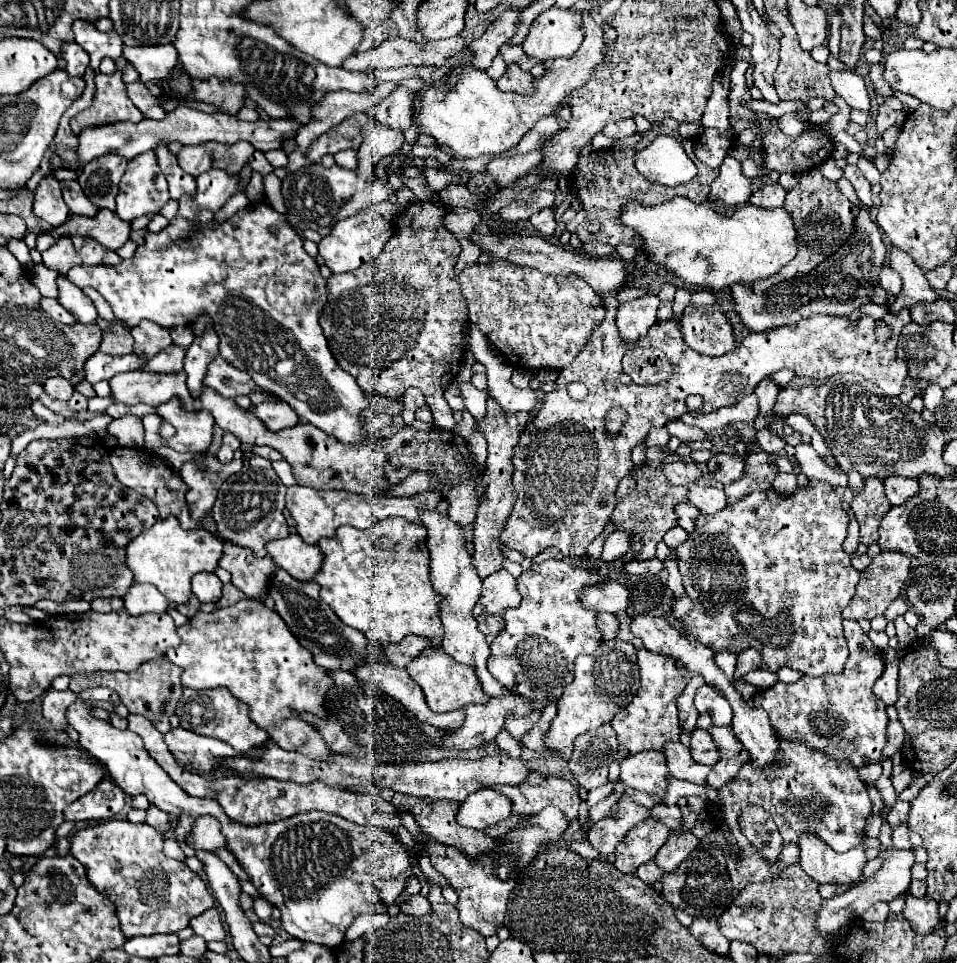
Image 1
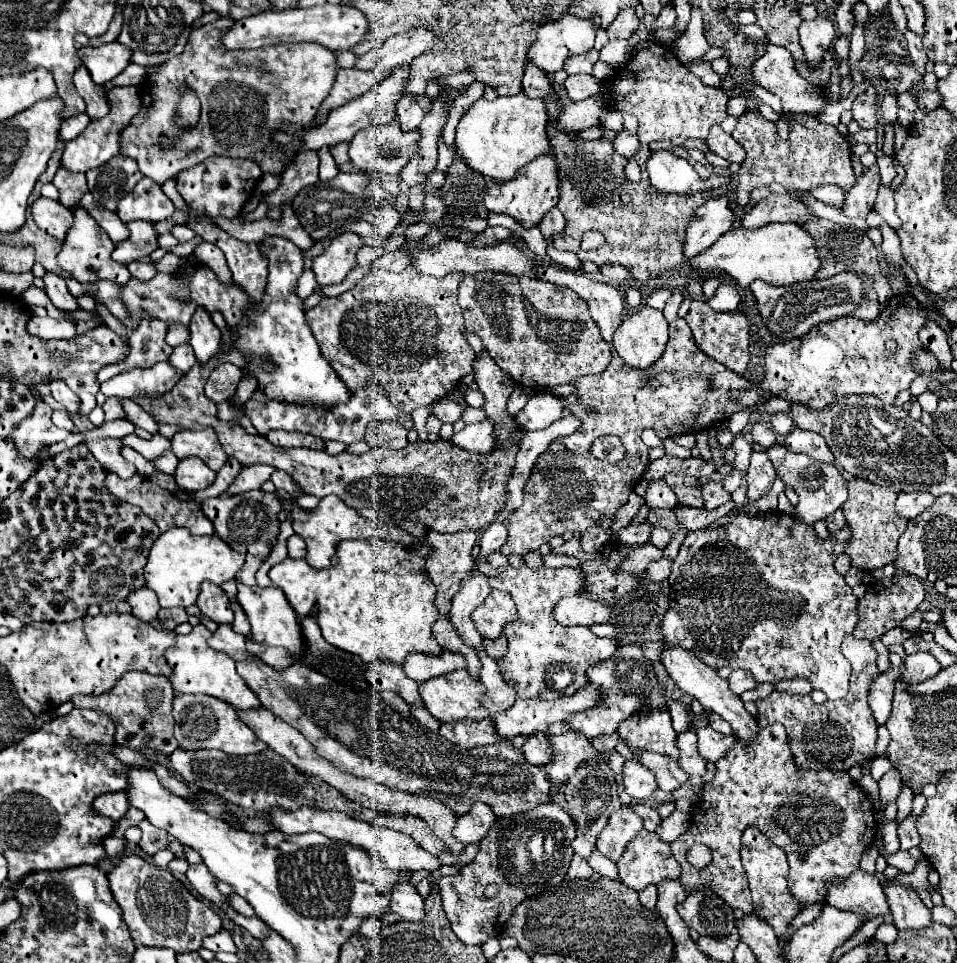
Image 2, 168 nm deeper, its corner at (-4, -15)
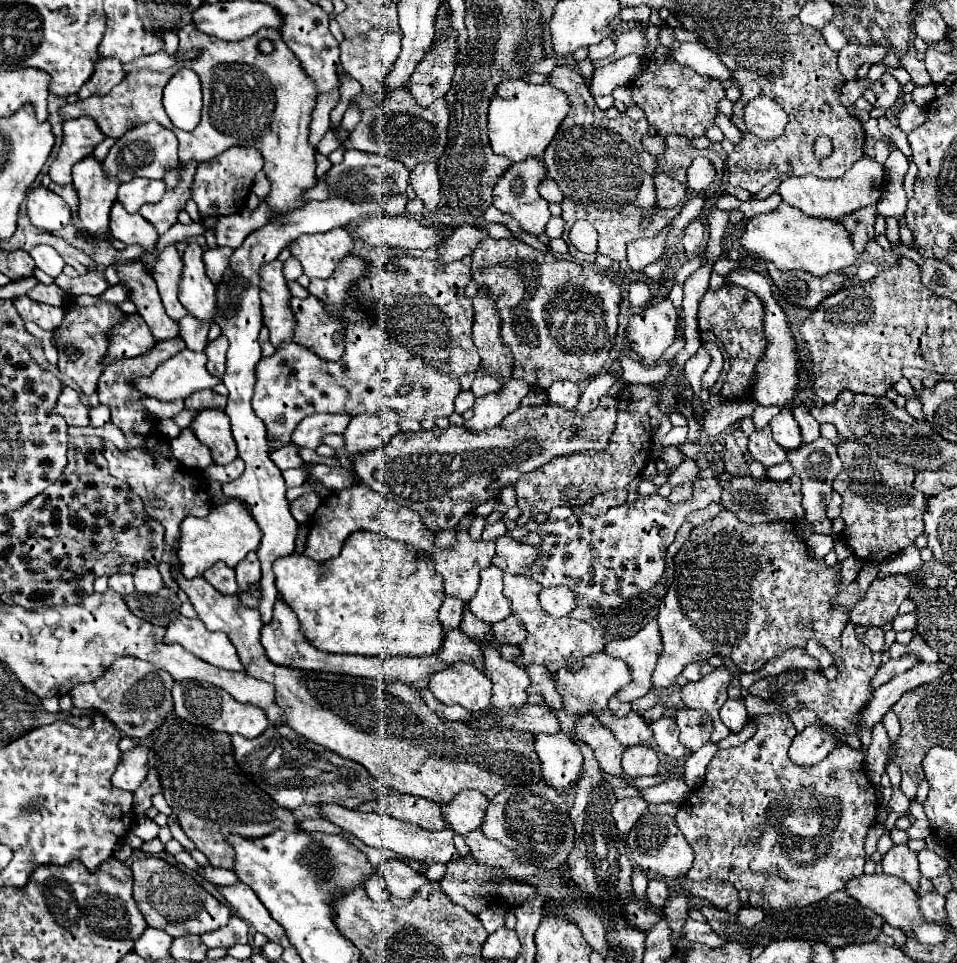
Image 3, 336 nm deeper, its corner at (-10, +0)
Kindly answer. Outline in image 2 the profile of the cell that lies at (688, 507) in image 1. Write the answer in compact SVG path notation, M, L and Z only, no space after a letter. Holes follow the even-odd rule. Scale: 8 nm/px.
M732 500L719 506L715 510L703 510L703 508L683 507L676 506L675 514L679 518L679 522L687 528L687 530L703 530L707 528L715 518L719 518L728 514L734 507Z

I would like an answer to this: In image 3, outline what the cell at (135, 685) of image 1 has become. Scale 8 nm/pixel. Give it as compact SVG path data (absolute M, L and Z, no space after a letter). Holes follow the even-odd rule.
M123 657L117 659L95 683L75 685L71 689L71 697L79 711L101 709L125 737L145 739L173 713L173 683L175 679L167 671L153 669L147 661L141 661L137 657Z

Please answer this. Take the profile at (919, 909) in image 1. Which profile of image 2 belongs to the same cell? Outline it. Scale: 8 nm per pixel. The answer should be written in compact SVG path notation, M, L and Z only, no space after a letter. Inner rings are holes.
M889 880L883 884L883 890L889 898L891 914L895 918L895 926L899 930L921 930L931 924L931 910L919 900L915 890L907 890L897 880Z

